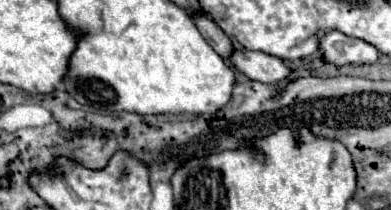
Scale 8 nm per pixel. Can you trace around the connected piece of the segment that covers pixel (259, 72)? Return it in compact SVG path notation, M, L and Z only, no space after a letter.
M234 48L230 64L250 80L260 80L266 84L276 84L290 78L290 70L282 64L280 58L258 50Z

